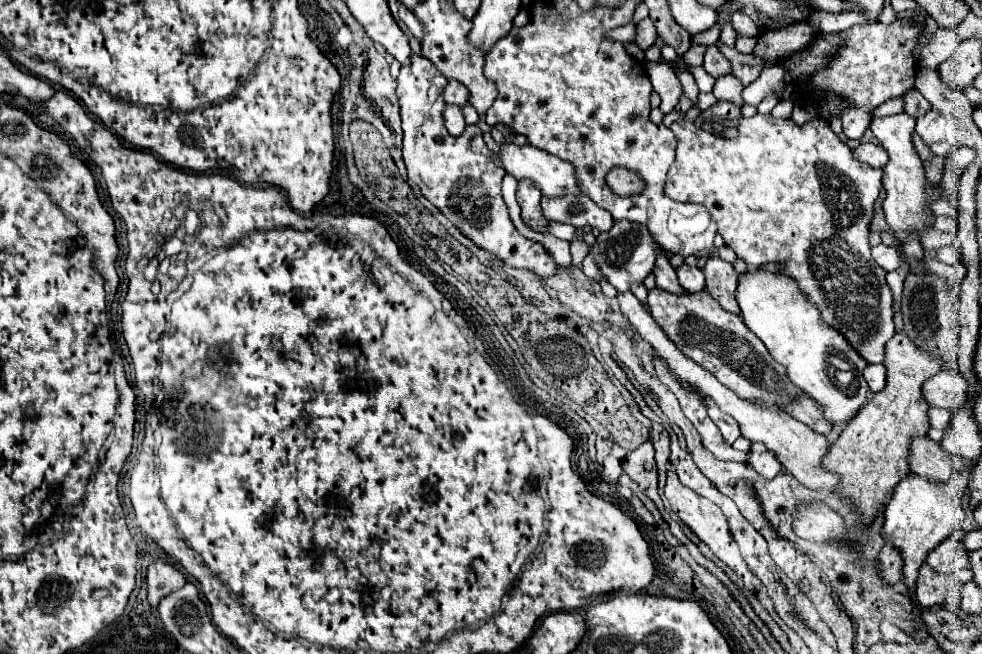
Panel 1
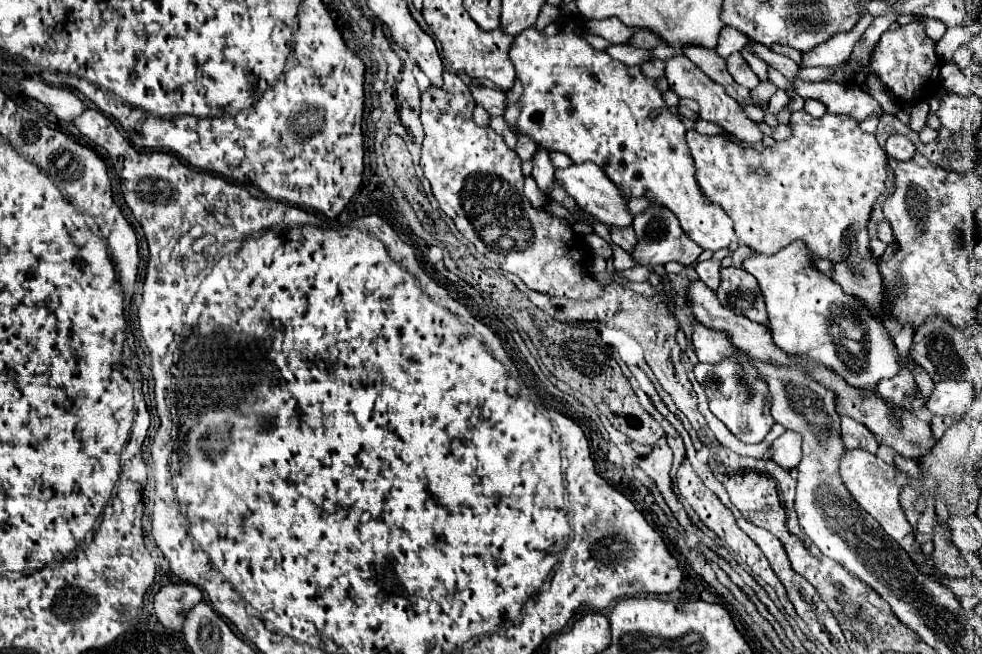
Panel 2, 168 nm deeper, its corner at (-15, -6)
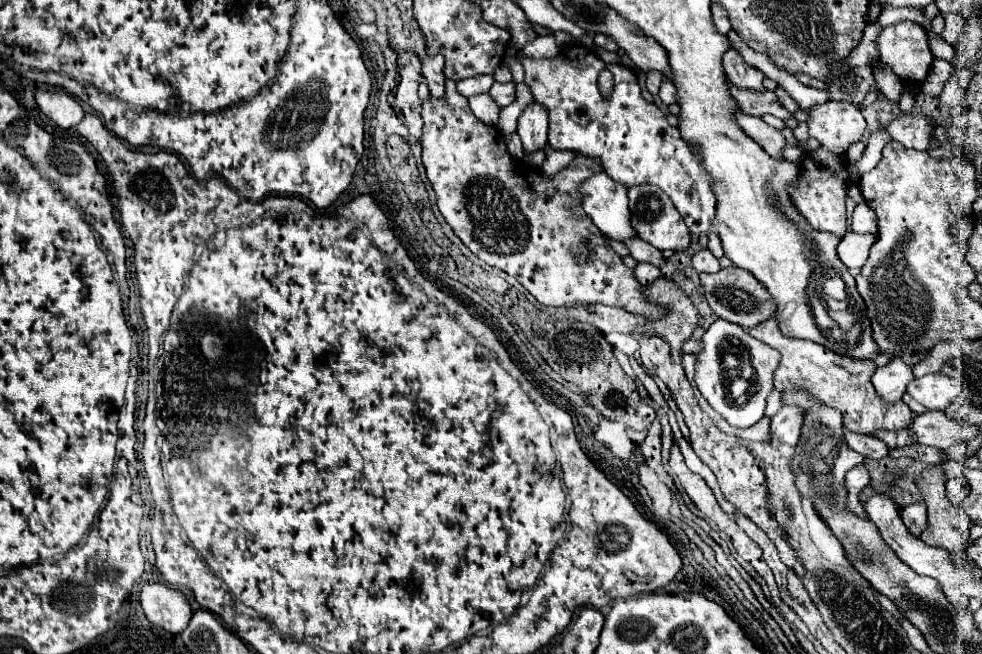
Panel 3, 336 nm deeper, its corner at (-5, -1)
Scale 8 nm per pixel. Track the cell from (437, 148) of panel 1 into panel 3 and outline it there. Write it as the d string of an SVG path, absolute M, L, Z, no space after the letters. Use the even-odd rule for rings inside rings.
M447 80L445 98L435 100L433 96L423 102L423 166L427 178L437 194L437 206L445 216L447 224L455 230L461 242L489 266L505 270L517 278L541 304L545 306L569 306L569 304L605 304L623 308L631 314L639 314L647 320L659 320L665 316L665 308L645 298L645 288L635 280L633 270L607 244L601 230L589 220L581 206L579 186L593 174L601 172L599 158L589 158L575 152L575 160L553 176L545 176L541 168L531 170L531 180L521 166L509 156L505 138L495 128L483 124L471 112L467 98L461 96L453 80Z

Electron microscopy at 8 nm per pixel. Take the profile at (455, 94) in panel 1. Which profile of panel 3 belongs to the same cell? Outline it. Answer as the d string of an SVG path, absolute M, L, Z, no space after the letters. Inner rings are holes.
M495 82L493 88L489 90L489 94L493 96L493 100L495 100L501 108L505 108L505 106L509 106L511 102L515 102L515 82L507 82L507 84Z

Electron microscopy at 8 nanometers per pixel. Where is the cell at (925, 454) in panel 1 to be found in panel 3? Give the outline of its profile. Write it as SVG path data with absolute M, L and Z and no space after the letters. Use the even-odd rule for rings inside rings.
M769 318L767 322L759 324L757 328L751 328L749 334L763 344L775 348L781 352L781 362L775 370L775 388L781 392L797 392L805 390L813 400L819 404L825 404L829 408L835 408L843 414L843 426L851 432L859 434L871 434L873 430L887 428L887 430L899 430L899 428L909 428L913 420L913 412L905 402L895 402L895 404L885 404L877 400L877 394L871 384L871 376L875 372L875 362L873 360L859 360L859 358L849 358L835 354L833 350L817 344L817 342L805 342L797 338L787 338L781 334L777 320Z

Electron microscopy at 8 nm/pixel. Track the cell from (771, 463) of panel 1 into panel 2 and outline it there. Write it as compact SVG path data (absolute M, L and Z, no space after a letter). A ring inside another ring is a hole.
M785 431L779 439L775 439L775 443L771 445L773 455L771 459L781 467L781 469L795 469L801 461L801 441L797 437L797 433Z

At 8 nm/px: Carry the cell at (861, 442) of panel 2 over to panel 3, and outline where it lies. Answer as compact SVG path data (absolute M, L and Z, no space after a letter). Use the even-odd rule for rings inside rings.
M845 430L845 440L849 444L849 448L853 448L855 452L859 452L865 458L873 458L873 460L881 460L889 454L889 446L873 436L865 436L865 434L855 434Z

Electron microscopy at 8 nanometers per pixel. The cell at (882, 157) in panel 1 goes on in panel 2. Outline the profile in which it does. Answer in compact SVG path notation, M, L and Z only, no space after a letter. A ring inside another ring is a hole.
M891 135L885 143L885 153L887 153L887 157L893 157L897 161L909 161L915 153L915 147L907 137Z

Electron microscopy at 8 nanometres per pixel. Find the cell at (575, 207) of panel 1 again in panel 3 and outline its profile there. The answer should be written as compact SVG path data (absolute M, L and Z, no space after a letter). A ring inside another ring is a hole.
M633 238L633 240L627 240L625 242L627 248L631 250L631 256L637 260L637 262L649 262L653 266L661 266L665 264L665 258L661 254L661 250L653 248L649 242L643 242L641 238Z

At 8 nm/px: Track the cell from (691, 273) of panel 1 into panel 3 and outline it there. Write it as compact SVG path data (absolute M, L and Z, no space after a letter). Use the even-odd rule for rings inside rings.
M703 248L701 252L697 252L695 256L693 256L693 268L697 270L697 272L707 272L707 274L715 274L715 272L719 272L721 270L721 266L719 266L719 260L707 250L707 248Z

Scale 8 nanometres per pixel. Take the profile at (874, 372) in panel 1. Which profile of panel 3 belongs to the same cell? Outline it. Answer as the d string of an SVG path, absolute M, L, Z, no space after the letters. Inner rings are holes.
M893 358L887 366L877 368L871 378L875 394L887 404L901 400L911 380L913 380L913 370L909 364L905 364L903 358Z

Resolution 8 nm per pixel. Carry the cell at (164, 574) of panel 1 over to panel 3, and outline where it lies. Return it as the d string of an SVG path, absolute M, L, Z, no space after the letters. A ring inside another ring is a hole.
M149 584L141 590L141 606L147 620L171 634L181 634L191 620L191 606L185 594L165 586Z

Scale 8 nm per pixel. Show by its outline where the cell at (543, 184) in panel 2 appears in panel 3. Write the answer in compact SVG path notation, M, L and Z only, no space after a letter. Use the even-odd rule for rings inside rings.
M531 102L519 116L517 124L517 134L521 136L523 150L525 152L535 152L541 150L547 142L547 108L543 104Z

